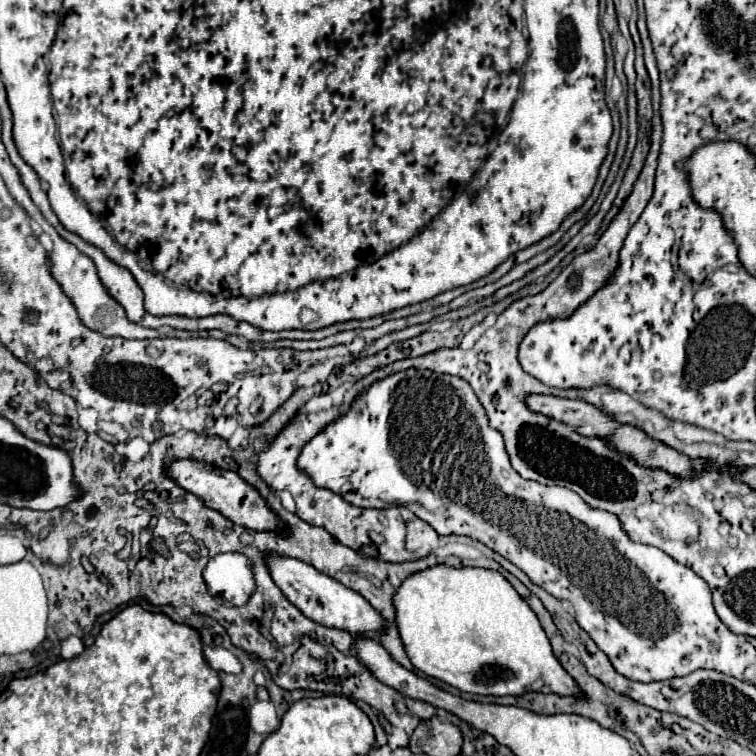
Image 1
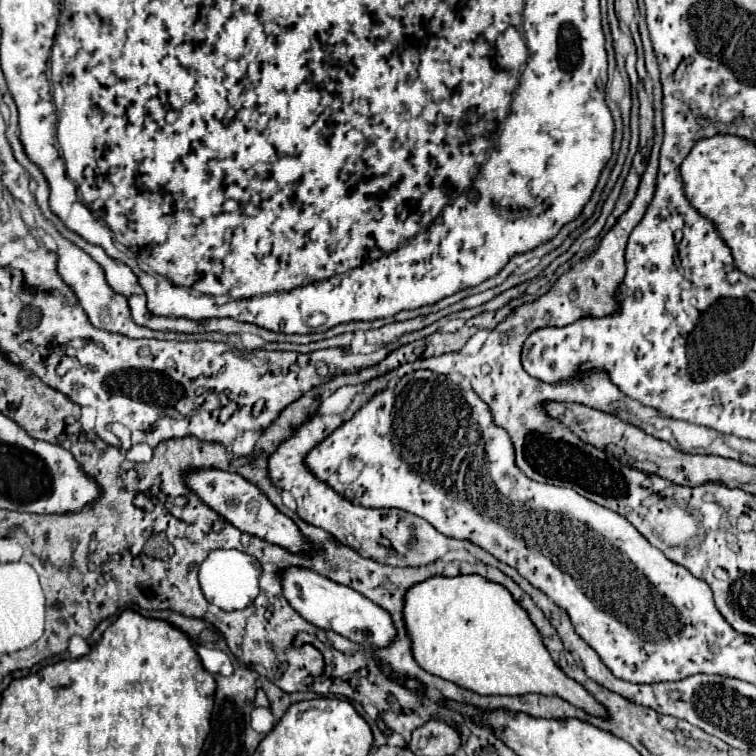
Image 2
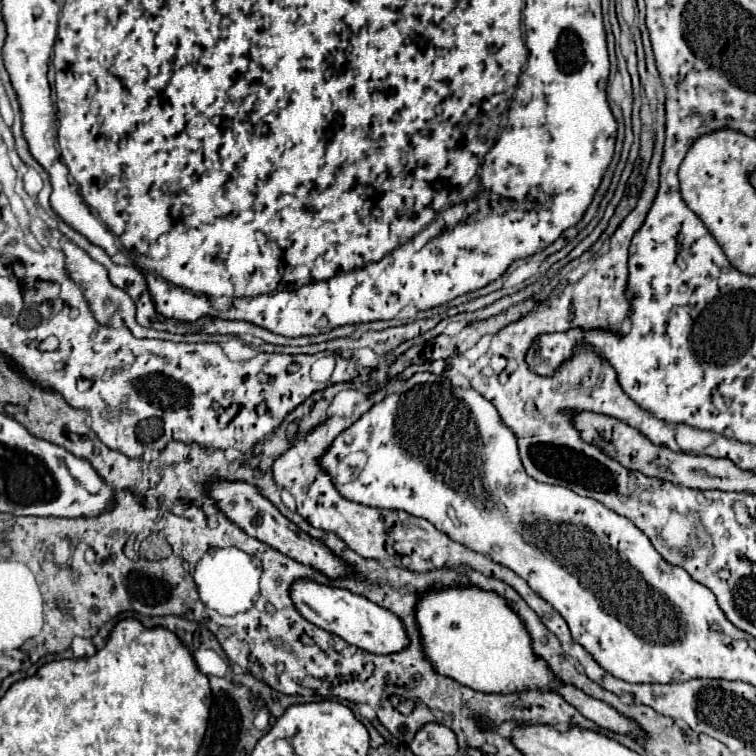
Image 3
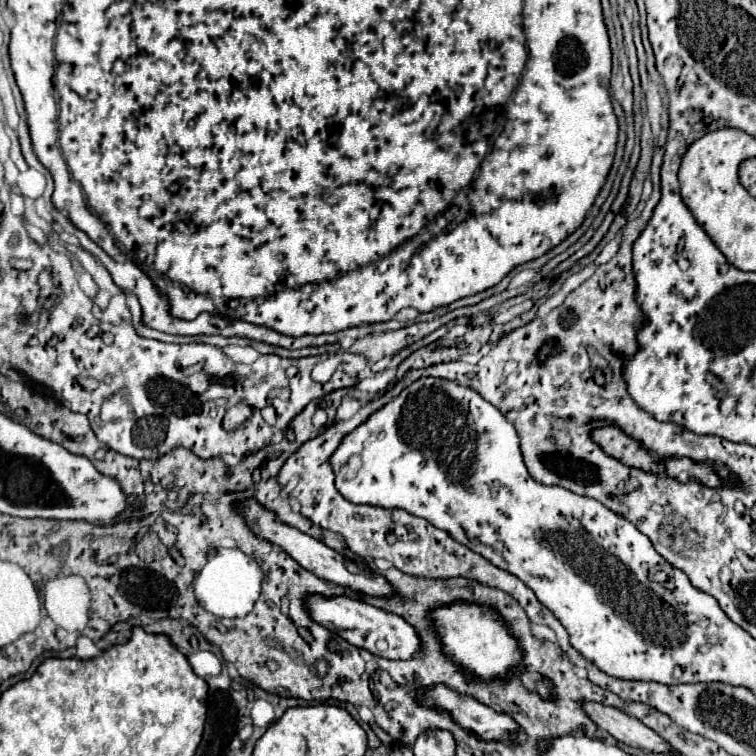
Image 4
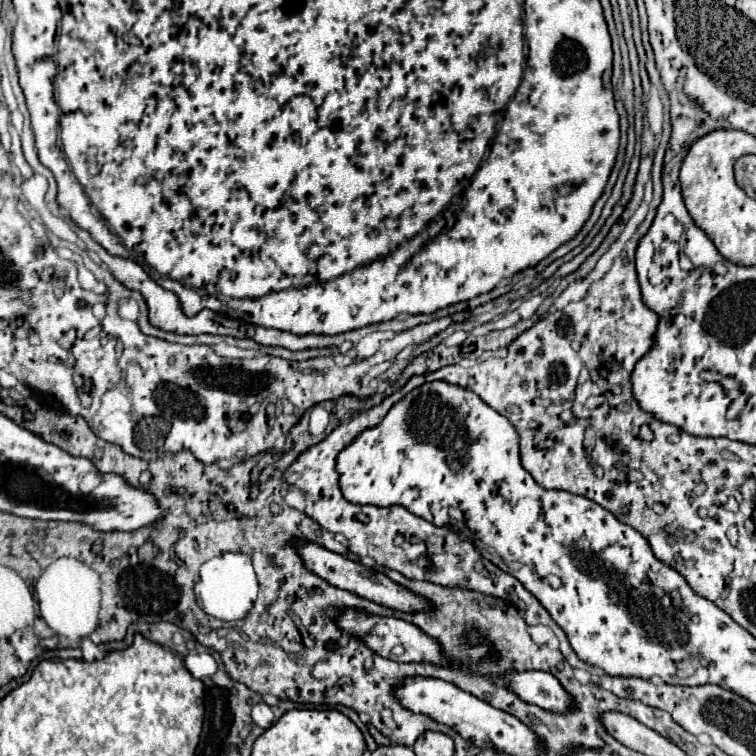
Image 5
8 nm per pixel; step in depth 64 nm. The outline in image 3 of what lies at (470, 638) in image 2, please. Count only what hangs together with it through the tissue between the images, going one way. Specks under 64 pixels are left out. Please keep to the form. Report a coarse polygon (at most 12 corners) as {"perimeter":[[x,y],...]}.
{"perimeter":[[426,592],[416,620],[440,674],[478,692],[558,690],[600,728],[634,720],[534,656],[496,592]]}

